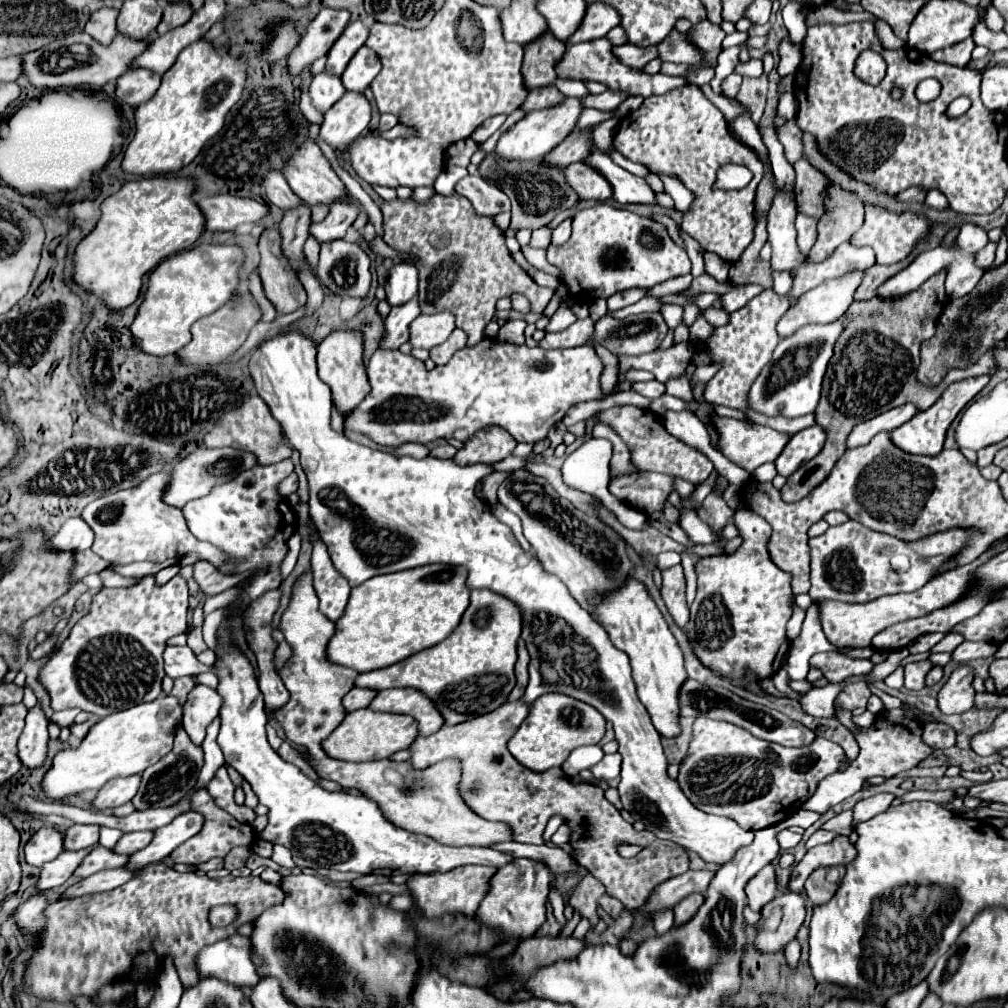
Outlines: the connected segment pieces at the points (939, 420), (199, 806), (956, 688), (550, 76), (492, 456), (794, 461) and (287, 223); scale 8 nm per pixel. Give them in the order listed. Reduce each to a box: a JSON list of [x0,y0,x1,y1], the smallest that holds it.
[[891,375,991,455],[171,789,255,865],[937,663,975,715],[521,33,565,89],[453,427,515,465],[775,425,825,477],[279,205,311,273]]

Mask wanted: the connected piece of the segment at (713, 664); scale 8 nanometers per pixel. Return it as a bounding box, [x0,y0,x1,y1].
[687,509,791,695]

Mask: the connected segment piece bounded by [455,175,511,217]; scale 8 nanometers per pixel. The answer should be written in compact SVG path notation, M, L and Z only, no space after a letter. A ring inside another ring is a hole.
M467 175L463 177L457 185L455 185L455 191L465 195L475 213L477 215L497 215L497 213L503 213L503 211L509 211L511 205L509 205L509 197L499 191L497 187L485 183L479 175Z

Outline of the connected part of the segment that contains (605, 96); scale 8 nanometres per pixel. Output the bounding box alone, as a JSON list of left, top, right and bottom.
[581,89,629,111]

